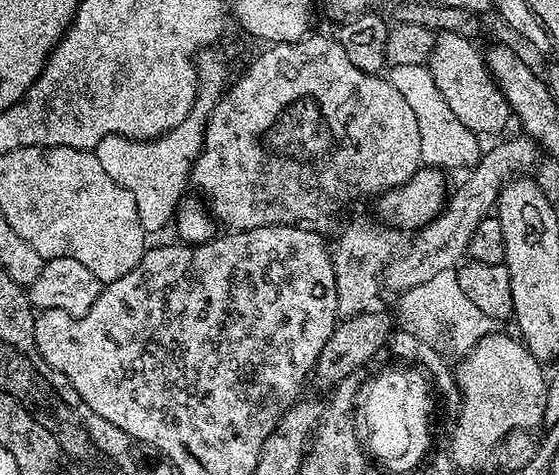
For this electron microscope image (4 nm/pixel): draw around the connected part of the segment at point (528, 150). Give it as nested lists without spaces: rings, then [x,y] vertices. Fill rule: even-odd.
[[[525,134],[514,136],[511,140],[488,149],[487,152],[485,149],[479,155],[477,164],[469,169],[470,177],[455,192],[453,189],[449,193],[448,201],[437,220],[417,229],[413,233],[414,241],[407,248],[405,245],[401,254],[392,257],[387,262],[380,277],[381,283],[385,287],[387,284],[394,294],[401,294],[412,290],[413,287],[423,285],[424,282],[429,281],[436,274],[443,273],[444,270],[457,269],[458,265],[463,263],[468,250],[468,242],[472,239],[476,226],[480,226],[480,222],[491,215],[486,204],[497,205],[498,195],[508,177],[511,174],[522,174],[530,170],[526,168],[532,167],[537,162],[538,156],[540,157],[538,144]]]

